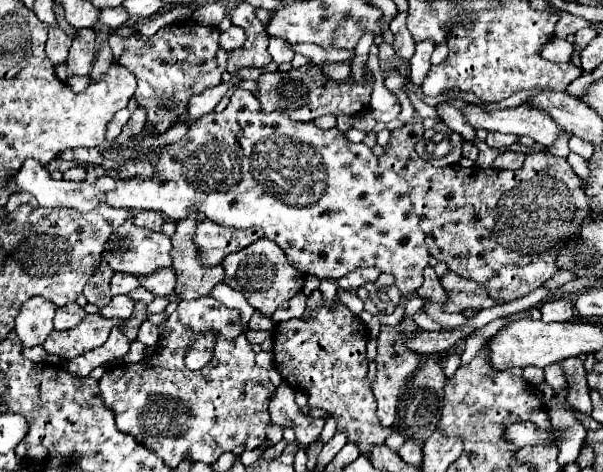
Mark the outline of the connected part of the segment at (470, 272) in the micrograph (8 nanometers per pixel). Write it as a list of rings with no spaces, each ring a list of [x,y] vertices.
[[[421,122],[395,128],[385,146],[385,154],[379,156],[379,164],[409,182],[409,194],[419,216],[419,226],[427,236],[425,244],[429,254],[435,260],[445,262],[447,268],[459,276],[485,284],[489,294],[499,302],[523,298],[549,280],[557,272],[557,248],[579,230],[581,220],[587,216],[587,198],[581,188],[581,178],[573,172],[567,160],[547,152],[533,152],[525,158],[525,164],[519,170],[483,170],[477,166],[463,168],[459,164],[435,168],[415,152],[415,144],[423,137],[421,134]]]

